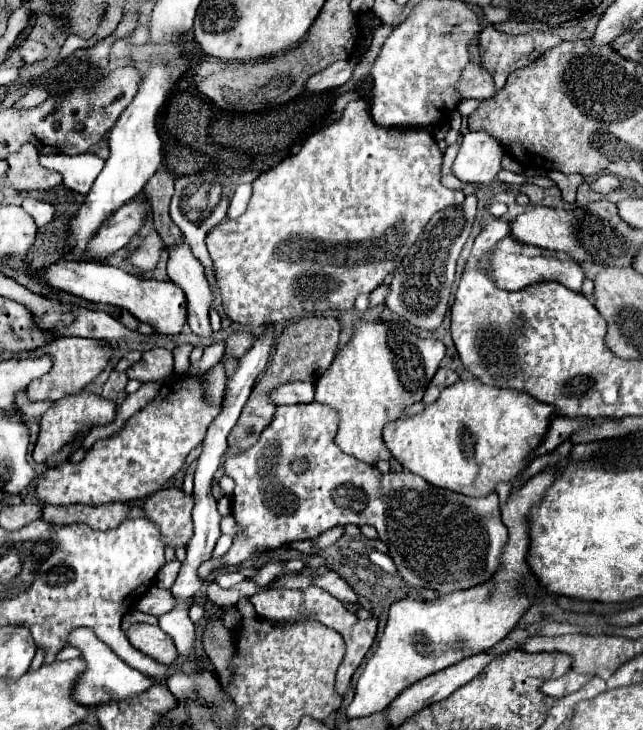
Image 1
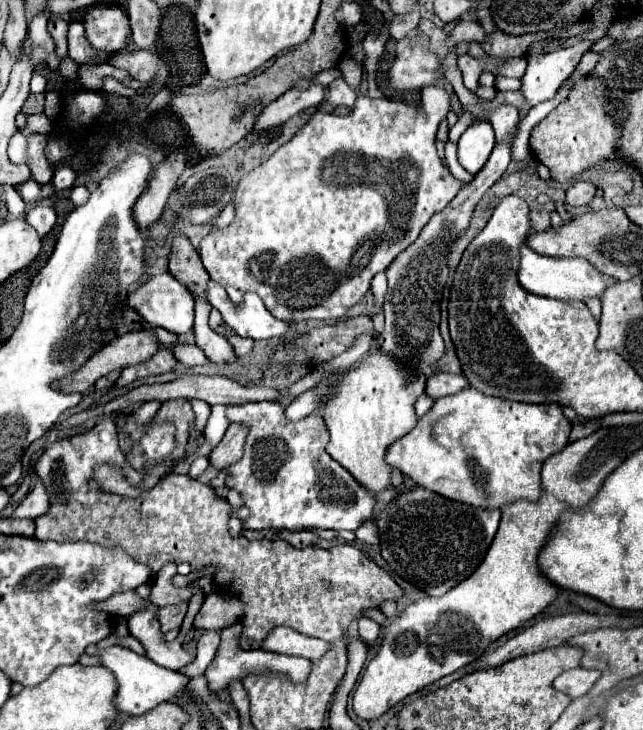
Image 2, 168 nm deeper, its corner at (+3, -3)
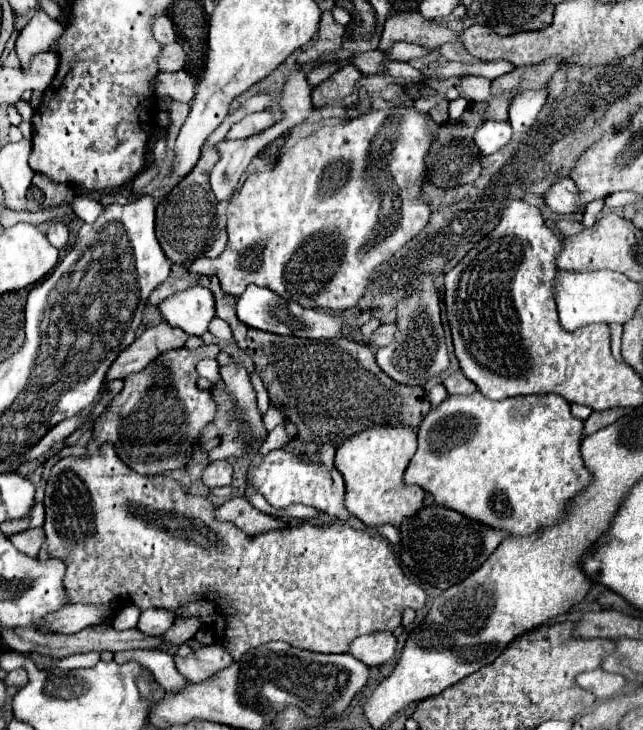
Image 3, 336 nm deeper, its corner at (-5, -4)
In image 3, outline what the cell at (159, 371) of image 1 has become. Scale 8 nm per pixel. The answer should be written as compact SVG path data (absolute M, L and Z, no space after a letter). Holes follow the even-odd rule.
M218 346L200 348L176 348L158 356L142 372L124 378L124 388L112 398L106 412L94 422L92 446L102 442L114 442L122 462L126 462L138 474L166 474L166 470L184 468L194 452L194 444L200 440L206 424L216 414L216 402L208 390L198 390L196 364L202 358L216 358ZM180 388L180 410L170 410L170 394Z

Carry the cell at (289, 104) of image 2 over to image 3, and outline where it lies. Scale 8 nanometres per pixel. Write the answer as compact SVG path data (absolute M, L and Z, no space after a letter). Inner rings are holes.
M264 110L264 112L256 112L256 114L250 114L246 116L244 120L236 122L230 132L226 134L228 140L232 138L248 138L248 136L254 136L254 134L260 134L262 130L274 126L278 120L276 120L276 114L272 110Z

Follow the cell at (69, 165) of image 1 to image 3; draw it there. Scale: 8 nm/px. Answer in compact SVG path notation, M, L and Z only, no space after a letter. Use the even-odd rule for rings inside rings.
M76 196L74 200L56 204L54 208L58 208L58 206L70 206L74 210L74 214L78 218L82 218L84 222L94 222L96 216L100 216L100 212L102 212L102 204L92 200L92 198L88 198L88 196Z

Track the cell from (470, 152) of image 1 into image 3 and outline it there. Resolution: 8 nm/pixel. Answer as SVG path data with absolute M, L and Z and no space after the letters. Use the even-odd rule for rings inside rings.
M484 122L478 126L474 134L474 144L482 156L490 156L498 152L502 146L510 142L510 122Z

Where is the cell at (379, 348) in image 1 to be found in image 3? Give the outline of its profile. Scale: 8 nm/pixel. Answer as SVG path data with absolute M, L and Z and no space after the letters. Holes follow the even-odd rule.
M374 424L364 432L358 432L344 440L336 450L336 468L346 480L346 508L360 518L366 526L394 524L400 526L404 518L410 518L422 508L424 490L408 486L402 474L416 452L416 430L406 424Z

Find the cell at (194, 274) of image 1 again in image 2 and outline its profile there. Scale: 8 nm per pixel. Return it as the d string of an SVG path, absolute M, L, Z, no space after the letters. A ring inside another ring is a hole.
M196 297L196 321L194 321L194 335L196 335L196 345L206 353L206 357L212 363L234 363L238 357L228 343L224 335L218 335L210 331L208 327L208 313L210 313L210 303L200 301Z

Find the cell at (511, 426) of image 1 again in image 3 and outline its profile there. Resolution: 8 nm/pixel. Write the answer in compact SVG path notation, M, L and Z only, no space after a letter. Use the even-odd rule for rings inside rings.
M476 390L474 394L468 394L468 396L448 396L438 408L430 410L426 414L426 418L422 420L422 424L418 428L418 450L412 456L412 460L404 472L404 482L418 484L426 492L430 492L438 504L448 506L456 512L462 512L464 516L470 516L472 520L490 524L492 528L502 528L508 534L528 536L542 526L556 524L560 520L566 504L570 502L570 498L588 486L590 472L584 468L584 462L580 456L580 442L582 442L582 420L578 420L570 414L570 404L558 394L536 394L536 396L522 396L522 398L514 396L514 398L506 398L506 400L490 400L490 398L482 396L482 392Z

